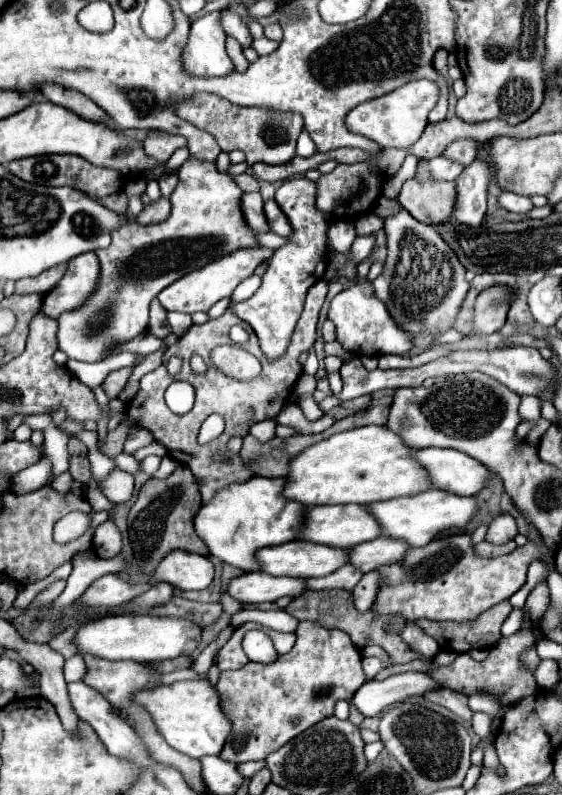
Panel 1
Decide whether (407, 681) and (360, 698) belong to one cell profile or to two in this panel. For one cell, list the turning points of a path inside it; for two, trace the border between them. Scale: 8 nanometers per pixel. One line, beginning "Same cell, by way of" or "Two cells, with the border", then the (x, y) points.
Same cell, by way of (384, 687)

